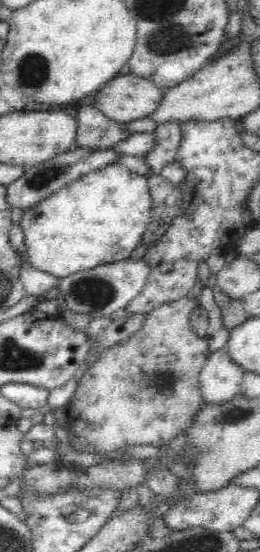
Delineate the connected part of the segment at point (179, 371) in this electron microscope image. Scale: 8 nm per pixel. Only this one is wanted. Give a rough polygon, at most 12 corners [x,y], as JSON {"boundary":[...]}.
{"boundary":[[196,301],[159,305],[67,405],[68,447],[162,447],[201,406]]}

